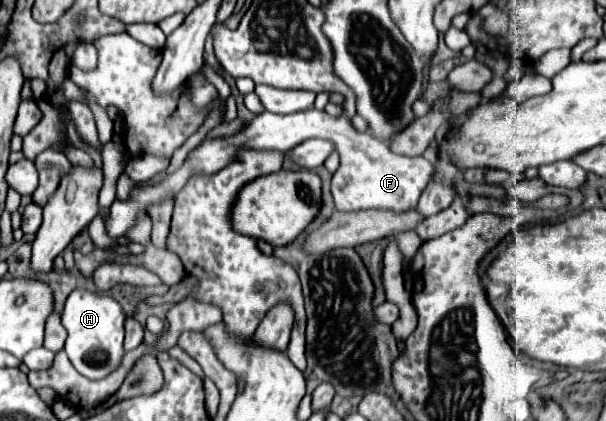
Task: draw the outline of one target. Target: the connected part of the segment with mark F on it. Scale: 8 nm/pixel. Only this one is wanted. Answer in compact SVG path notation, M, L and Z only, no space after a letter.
M306 109L290 115L272 115L268 111L256 115L250 123L246 123L238 133L226 139L208 139L198 149L194 149L184 165L170 173L166 179L156 185L148 185L130 193L128 201L116 199L110 207L110 215L106 219L106 233L112 241L126 237L126 233L138 223L138 215L148 215L150 207L160 205L166 197L174 197L182 191L182 187L196 175L214 175L228 167L240 151L280 151L288 153L296 145L306 139L328 137L336 141L336 151L340 155L340 169L332 177L332 195L338 211L360 211L360 209L392 209L392 211L408 211L414 209L424 187L432 177L432 161L426 157L404 157L392 153L384 143L376 141L368 133L358 133L350 119L328 117L326 111Z

